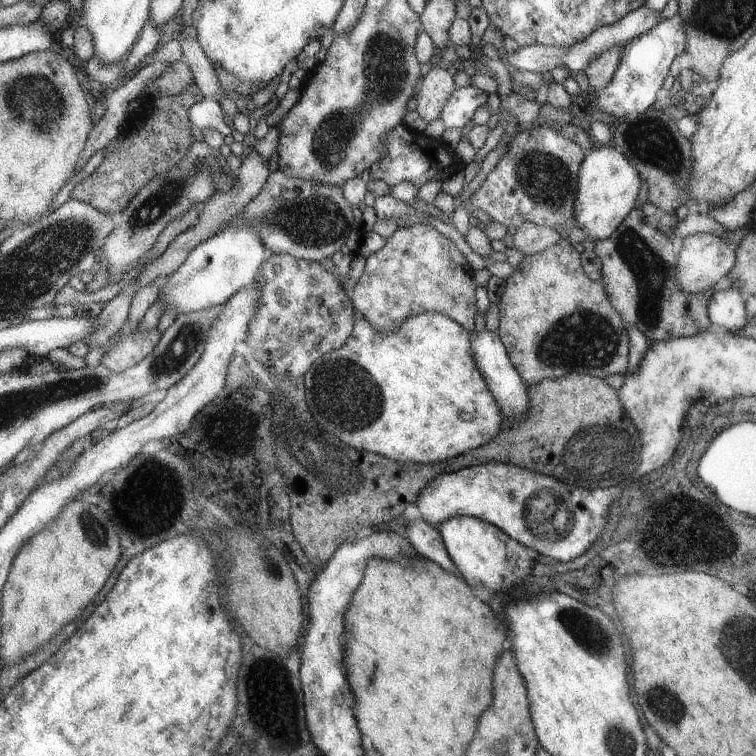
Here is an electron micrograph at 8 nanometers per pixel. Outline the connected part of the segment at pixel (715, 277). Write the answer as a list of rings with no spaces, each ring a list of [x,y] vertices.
[[[699,232],[688,235],[682,240],[682,245],[677,255],[676,280],[677,288],[685,294],[703,292],[707,286],[719,285],[724,281],[725,275],[734,263],[734,248],[710,232]]]

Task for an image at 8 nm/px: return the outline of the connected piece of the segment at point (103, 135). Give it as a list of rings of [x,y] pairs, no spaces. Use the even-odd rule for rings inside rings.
[[[151,64],[136,69],[122,85],[115,88],[104,98],[104,109],[101,110],[98,119],[94,122],[93,130],[89,130],[87,133],[85,146],[77,154],[75,168],[69,174],[69,178],[65,178],[64,185],[68,184],[81,171],[83,166],[85,166],[85,162],[87,162],[95,151],[106,147],[106,144],[109,144],[119,134],[127,112],[128,102],[134,100],[142,92],[143,86],[151,80],[151,74]]]

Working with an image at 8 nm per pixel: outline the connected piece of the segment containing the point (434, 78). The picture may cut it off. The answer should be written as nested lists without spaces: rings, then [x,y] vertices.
[[[428,66],[425,76],[421,77],[421,86],[415,92],[415,111],[425,122],[435,120],[452,90],[455,90],[455,84],[447,69]]]

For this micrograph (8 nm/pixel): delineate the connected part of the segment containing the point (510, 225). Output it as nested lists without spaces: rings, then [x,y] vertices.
[[[543,126],[519,132],[507,143],[507,150],[494,168],[486,174],[479,188],[463,201],[467,215],[479,209],[509,231],[521,223],[561,227],[567,232],[573,225],[573,200],[576,199],[577,166],[583,162],[586,150],[575,142],[557,136],[551,127]]]

